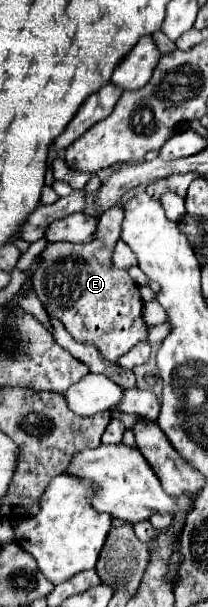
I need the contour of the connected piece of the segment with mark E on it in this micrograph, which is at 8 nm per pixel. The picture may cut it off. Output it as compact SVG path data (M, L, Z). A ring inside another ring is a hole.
M115 206L103 212L99 234L87 244L53 242L43 250L43 262L33 274L33 290L47 314L59 320L65 330L83 344L93 344L105 360L117 362L137 342L147 338L147 326L141 320L143 300L137 284L127 270L111 268L111 252L121 236L123 208Z

